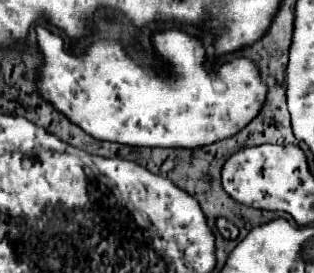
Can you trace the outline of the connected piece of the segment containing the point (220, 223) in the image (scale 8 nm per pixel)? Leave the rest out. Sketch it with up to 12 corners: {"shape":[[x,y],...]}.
{"shape":[[220,217],[216,226],[225,239],[237,239],[239,231],[231,221]]}

